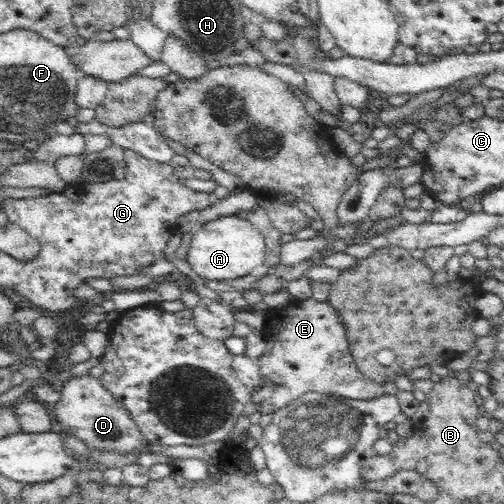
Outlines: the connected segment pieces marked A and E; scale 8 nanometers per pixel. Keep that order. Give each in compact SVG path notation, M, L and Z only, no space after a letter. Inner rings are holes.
M220 216L216 220L197 226L188 246L188 258L192 270L206 281L230 281L250 275L256 266L265 261L265 236L248 219Z
M326 301L296 302L282 309L269 309L267 316L266 328L262 330L265 349L256 360L262 374L262 388L251 396L260 414L273 414L306 392L350 400L372 400L387 395L382 385L363 378L356 369L344 326Z

